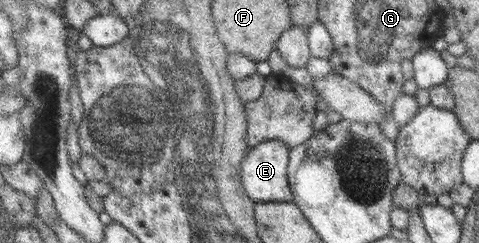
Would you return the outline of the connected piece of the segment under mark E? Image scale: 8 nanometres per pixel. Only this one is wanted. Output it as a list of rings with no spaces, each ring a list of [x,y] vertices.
[[[281,140],[265,141],[249,149],[243,161],[243,182],[245,190],[256,203],[294,202],[295,193],[293,193],[288,173],[291,152],[292,148]]]

